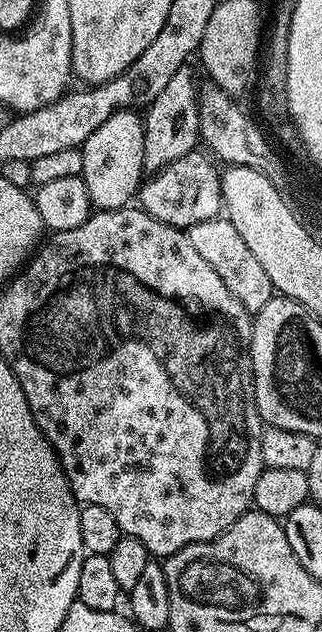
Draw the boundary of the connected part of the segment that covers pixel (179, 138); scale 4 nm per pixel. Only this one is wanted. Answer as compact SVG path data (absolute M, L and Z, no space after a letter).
M183 67L171 76L167 84L151 105L147 106L144 118L144 142L142 143L142 159L144 172L151 175L159 173L174 159L182 159L182 155L193 152L200 138L200 98L196 77L188 67Z

